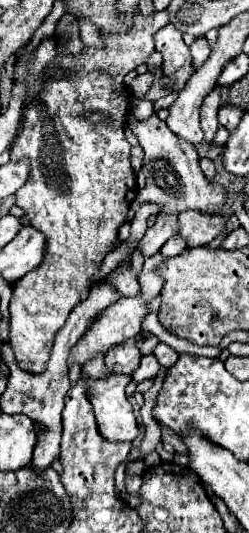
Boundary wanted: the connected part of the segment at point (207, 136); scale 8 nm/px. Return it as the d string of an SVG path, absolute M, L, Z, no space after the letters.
M218 86L206 96L202 110L200 110L200 126L204 132L204 142L212 144L214 134L218 130L218 120L216 120L216 112L220 108L220 96L218 96Z

